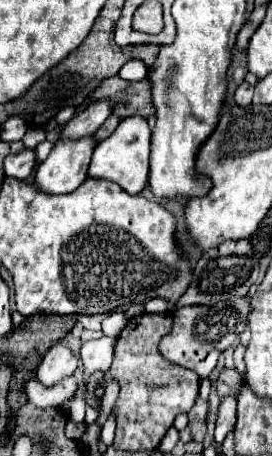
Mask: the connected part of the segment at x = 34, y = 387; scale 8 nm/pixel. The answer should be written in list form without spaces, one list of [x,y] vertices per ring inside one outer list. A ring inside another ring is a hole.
[[[73,375],[69,379],[63,379],[57,387],[41,387],[37,379],[31,379],[25,387],[25,393],[29,403],[33,403],[39,409],[47,409],[57,407],[61,401],[65,401],[69,397],[69,389],[77,389],[77,381]]]

